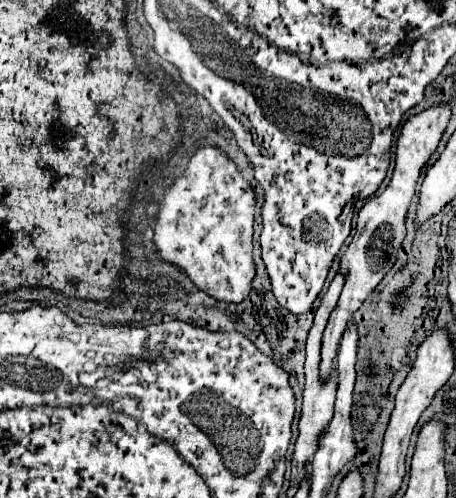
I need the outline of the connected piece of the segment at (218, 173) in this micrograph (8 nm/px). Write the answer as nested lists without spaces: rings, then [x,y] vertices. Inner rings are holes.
[[[204,146],[192,158],[182,176],[178,176],[166,190],[154,228],[154,242],[160,250],[160,258],[180,266],[194,284],[206,294],[224,302],[242,302],[250,292],[254,278],[252,260],[252,224],[254,224],[254,192],[242,178],[236,164],[230,162],[218,148]]]

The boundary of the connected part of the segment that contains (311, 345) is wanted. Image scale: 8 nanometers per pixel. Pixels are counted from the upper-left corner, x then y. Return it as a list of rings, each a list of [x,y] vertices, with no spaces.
[[[338,272],[328,288],[328,292],[322,296],[322,302],[314,314],[314,324],[310,328],[310,334],[308,334],[308,342],[306,342],[306,386],[304,386],[304,404],[302,404],[302,416],[300,416],[300,422],[298,422],[298,440],[296,440],[296,448],[294,448],[294,464],[298,466],[298,482],[300,478],[304,478],[304,462],[310,462],[312,460],[312,454],[316,452],[316,442],[318,442],[318,434],[322,434],[322,430],[326,428],[326,424],[332,420],[332,410],[334,410],[334,398],[336,398],[336,386],[338,386],[338,372],[336,368],[332,368],[330,376],[326,380],[322,380],[320,376],[320,348],[322,348],[322,334],[324,334],[324,328],[326,328],[326,322],[328,322],[328,316],[330,312],[334,310],[338,298],[340,298],[340,292],[344,288],[344,278],[346,274],[344,272]]]

